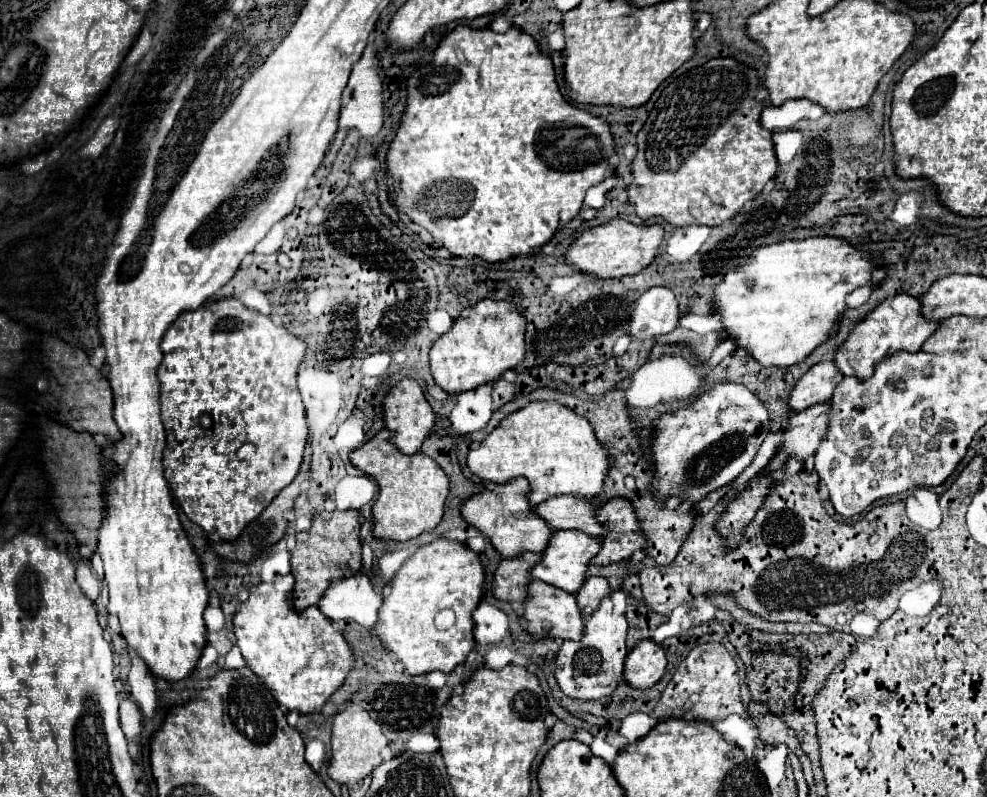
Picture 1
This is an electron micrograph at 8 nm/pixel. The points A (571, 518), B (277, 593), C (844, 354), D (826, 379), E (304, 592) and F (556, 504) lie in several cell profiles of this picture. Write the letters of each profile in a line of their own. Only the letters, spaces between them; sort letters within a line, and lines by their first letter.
A F
B
C
D
E

